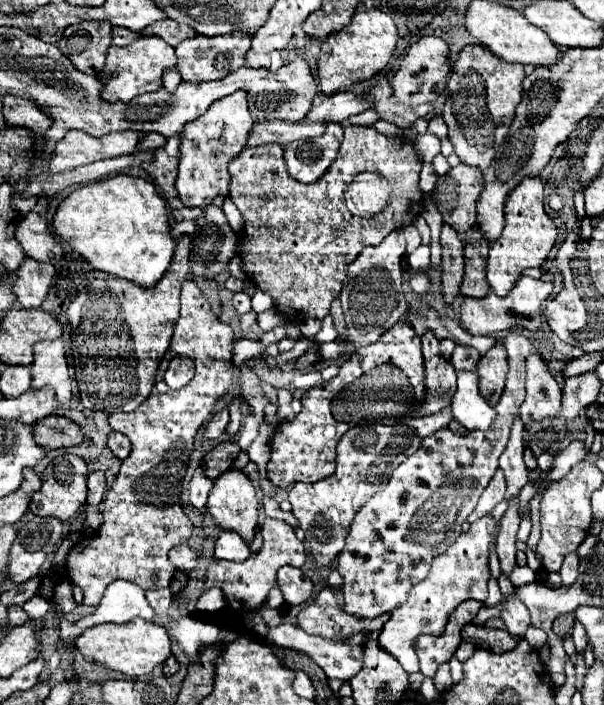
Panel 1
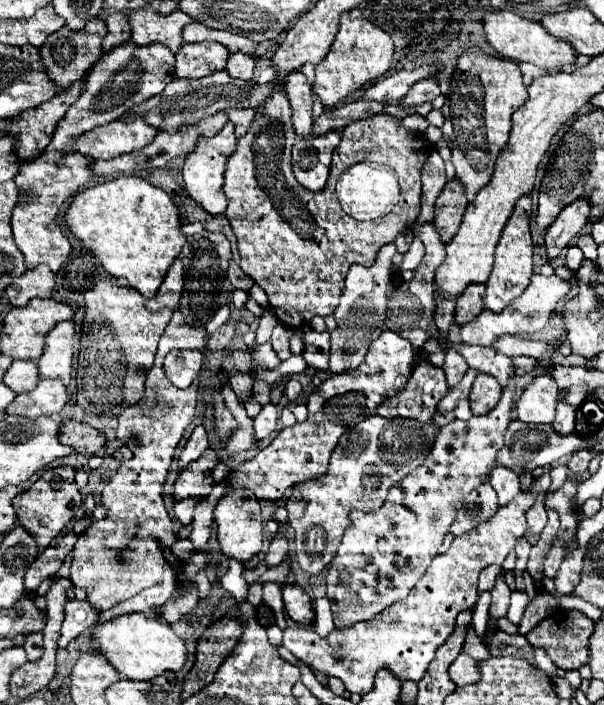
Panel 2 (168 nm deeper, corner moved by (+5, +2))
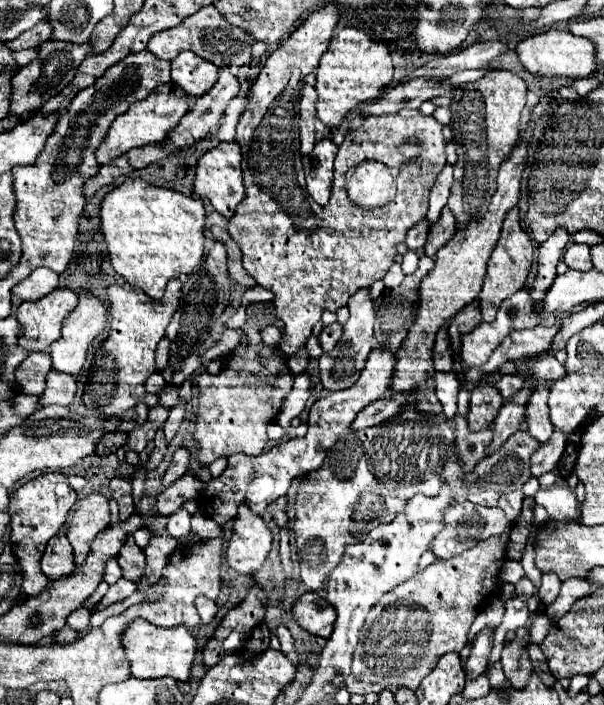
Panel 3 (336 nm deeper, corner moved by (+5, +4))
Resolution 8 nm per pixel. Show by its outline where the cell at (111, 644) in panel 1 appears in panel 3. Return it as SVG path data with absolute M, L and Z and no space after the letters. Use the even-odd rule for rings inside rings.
M136 618L128 624L128 628L120 636L124 654L130 662L130 672L134 678L162 678L170 676L174 680L188 680L190 666L196 652L196 640L186 626L176 628L158 628L144 618Z

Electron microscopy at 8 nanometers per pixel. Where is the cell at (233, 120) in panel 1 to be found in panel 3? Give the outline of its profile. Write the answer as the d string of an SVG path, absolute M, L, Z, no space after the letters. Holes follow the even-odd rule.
M220 142L216 148L208 150L196 164L196 176L194 176L194 192L214 206L216 212L230 218L238 206L238 202L244 198L244 186L242 186L242 170L240 170L240 146L234 142Z

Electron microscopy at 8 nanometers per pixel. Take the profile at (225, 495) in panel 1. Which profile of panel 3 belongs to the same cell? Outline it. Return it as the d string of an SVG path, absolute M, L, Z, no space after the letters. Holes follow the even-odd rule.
M248 504L238 506L232 536L226 548L228 564L240 574L256 572L272 548L272 534L262 516L254 514Z

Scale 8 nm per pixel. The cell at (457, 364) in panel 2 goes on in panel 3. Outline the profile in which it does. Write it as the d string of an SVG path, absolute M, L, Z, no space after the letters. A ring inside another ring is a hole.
M454 370L436 372L436 396L442 404L446 418L452 418L456 414L458 392L460 392L460 382L458 382L458 374Z

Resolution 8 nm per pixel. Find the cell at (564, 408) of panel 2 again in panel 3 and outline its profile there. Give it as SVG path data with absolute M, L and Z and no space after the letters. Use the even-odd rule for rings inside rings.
M554 428L552 438L544 442L536 454L532 454L532 474L540 476L544 472L550 472L564 452L564 444L566 444L564 432Z

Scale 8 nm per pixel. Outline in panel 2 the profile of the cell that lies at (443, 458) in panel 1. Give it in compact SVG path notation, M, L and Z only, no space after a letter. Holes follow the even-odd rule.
M510 378L508 388L504 388L500 402L496 408L484 416L472 416L466 422L452 420L444 428L426 456L426 462L408 474L400 484L390 488L384 506L374 514L352 512L352 526L344 532L342 544L338 554L330 562L328 576L326 576L326 596L330 600L330 608L334 614L334 626L350 628L356 622L372 620L378 612L408 596L408 592L416 586L420 576L426 572L432 558L438 554L438 548L448 534L450 524L456 518L456 512L464 506L464 498L474 492L490 474L494 466L494 458L504 444L504 432L510 424L510 410L512 410L512 396L514 396L514 378Z

